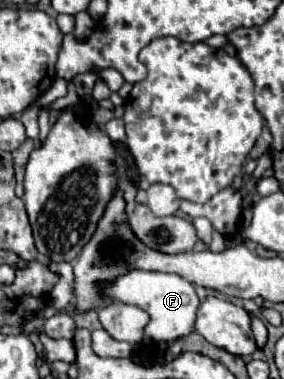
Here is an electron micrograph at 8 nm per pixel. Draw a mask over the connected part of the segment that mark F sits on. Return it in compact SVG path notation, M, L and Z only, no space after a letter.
M130 270L128 274L116 278L112 284L104 286L104 296L110 300L120 300L124 304L134 304L146 310L150 314L146 336L152 338L154 342L172 342L182 336L188 336L194 328L196 310L200 304L194 292L194 284L180 278L178 274L142 272L142 270Z

